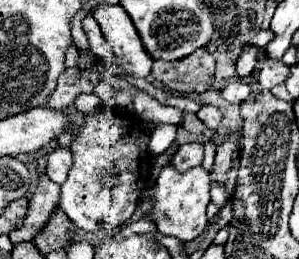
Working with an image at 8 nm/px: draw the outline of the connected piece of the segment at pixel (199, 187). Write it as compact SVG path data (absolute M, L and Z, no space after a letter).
M172 164L162 168L156 186L150 188L148 196L152 198L152 210L148 216L154 220L160 234L174 236L180 242L190 242L202 234L208 218L206 206L210 202L210 176L202 166L196 166L184 174L180 174Z

